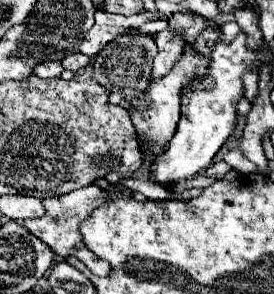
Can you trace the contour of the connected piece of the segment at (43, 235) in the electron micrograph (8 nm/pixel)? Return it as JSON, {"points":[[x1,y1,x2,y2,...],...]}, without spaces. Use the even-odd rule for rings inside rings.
{"points":[[89,184,89,186,83,186,79,190,73,190,73,192,67,192,67,194,61,194,61,196,55,196,55,198,47,198,43,200,43,206,47,210,47,214,43,218,37,218,37,220,25,220,25,228,35,234,41,242,45,242,57,256,77,256,81,262,87,264,87,268,95,274,95,276,111,276,113,268,107,264,107,260,103,258,97,258,95,254,91,254,91,250,87,250,85,242,83,242,83,236,79,232,79,226,81,222,85,222,91,212,103,204,107,204,107,190,95,186,95,184]]}

